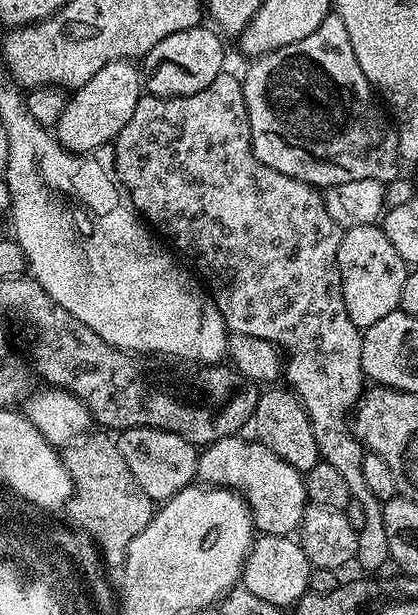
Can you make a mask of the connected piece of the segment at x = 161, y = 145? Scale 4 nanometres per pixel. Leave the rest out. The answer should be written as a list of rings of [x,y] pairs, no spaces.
[[[223,71],[220,75],[216,75],[216,79],[212,79],[212,83],[208,83],[208,87],[204,87],[204,91],[196,91],[196,95],[184,95],[183,97],[142,96],[136,103],[136,111],[132,111],[132,119],[128,119],[128,123],[124,123],[124,127],[114,138],[112,148],[114,150],[114,166],[132,199],[132,203],[138,208],[138,212],[144,218],[147,226],[155,234],[165,238],[200,274],[205,288],[210,296],[214,298],[227,330],[230,333],[256,335],[260,339],[268,339],[268,343],[281,348],[285,357],[285,384],[291,393],[296,394],[301,399],[302,406],[308,411],[308,419],[312,423],[312,431],[316,435],[321,460],[332,463],[332,467],[336,467],[336,471],[340,471],[340,475],[348,483],[351,498],[359,501],[364,507],[364,527],[358,530],[354,561],[366,572],[363,574],[377,574],[374,573],[377,569],[382,569],[385,565],[389,566],[391,564],[390,552],[388,551],[388,531],[384,531],[383,502],[378,501],[376,495],[372,495],[372,491],[368,491],[368,483],[364,479],[364,463],[362,462],[364,446],[354,436],[351,421],[352,410],[357,406],[363,395],[364,386],[367,384],[366,373],[362,370],[362,360],[360,359],[363,330],[356,328],[352,319],[348,319],[348,311],[344,307],[342,280],[340,279],[340,267],[338,266],[338,248],[342,242],[344,231],[334,222],[332,215],[328,215],[328,207],[324,203],[322,193],[315,186],[308,184],[307,181],[284,175],[280,171],[260,163],[260,159],[256,159],[254,148],[250,142],[250,120],[248,119],[248,107],[244,103],[242,82],[237,76],[234,78],[230,71]]]

